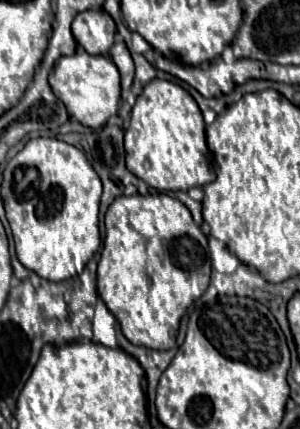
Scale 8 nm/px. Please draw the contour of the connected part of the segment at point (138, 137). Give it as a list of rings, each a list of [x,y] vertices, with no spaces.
[[[152,79],[150,83],[144,85],[144,91],[138,95],[132,109],[130,127],[126,129],[126,135],[124,135],[128,171],[132,171],[136,177],[140,177],[142,181],[146,181],[150,187],[158,191],[188,191],[192,187],[204,187],[212,183],[216,179],[216,173],[214,173],[214,163],[206,143],[204,129],[206,129],[204,117],[194,97],[186,89],[170,81]]]

